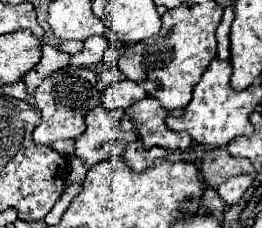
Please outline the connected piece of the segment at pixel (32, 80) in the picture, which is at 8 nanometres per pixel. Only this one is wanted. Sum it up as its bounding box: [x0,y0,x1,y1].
[22,44,70,96]

